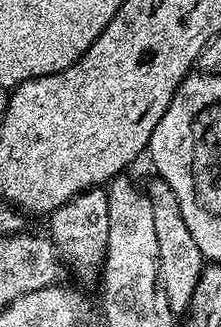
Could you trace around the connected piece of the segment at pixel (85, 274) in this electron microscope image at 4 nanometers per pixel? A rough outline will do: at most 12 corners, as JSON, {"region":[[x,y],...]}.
{"region":[[85,190],[47,219],[59,259],[96,278],[108,244],[107,191]]}

